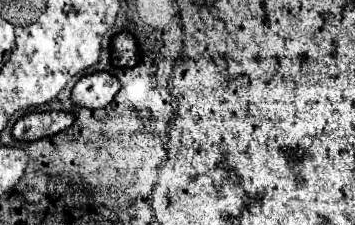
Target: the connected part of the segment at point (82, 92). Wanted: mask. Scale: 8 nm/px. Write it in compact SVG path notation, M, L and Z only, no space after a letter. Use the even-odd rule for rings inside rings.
M91 73L77 81L71 91L71 101L75 107L101 109L113 101L119 91L119 81L109 73Z

